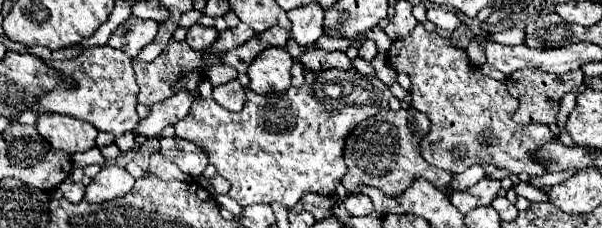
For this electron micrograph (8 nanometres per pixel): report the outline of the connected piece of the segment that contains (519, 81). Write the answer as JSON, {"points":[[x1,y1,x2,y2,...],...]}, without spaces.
{"points":[[519,69,513,75,509,75,505,83,507,83,507,91,515,99,519,99,519,109,513,113,513,119,517,123,543,123,543,125,551,125,551,123,555,123,555,115,559,111,561,99,583,83,583,71,575,69,571,73,553,75,553,73,543,73,539,69]]}

